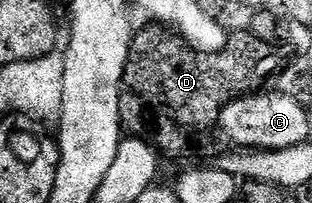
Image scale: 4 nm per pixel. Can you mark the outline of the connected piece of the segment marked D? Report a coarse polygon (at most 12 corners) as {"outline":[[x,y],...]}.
{"outline":[[251,31],[214,55],[135,32],[120,126],[188,155],[282,55]]}

